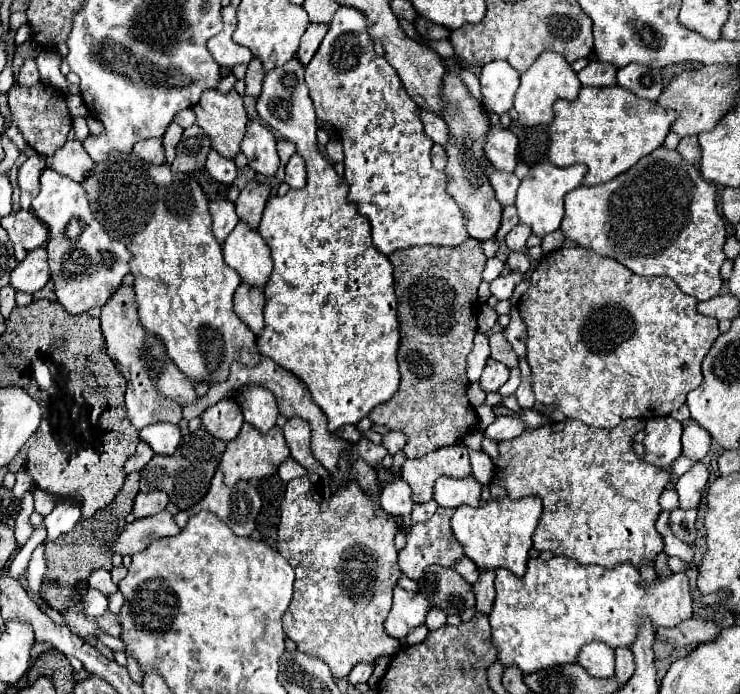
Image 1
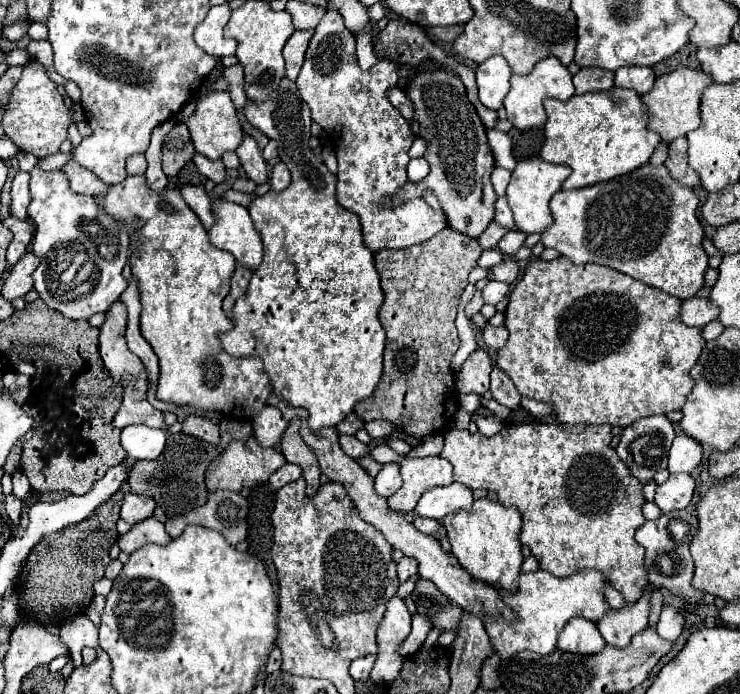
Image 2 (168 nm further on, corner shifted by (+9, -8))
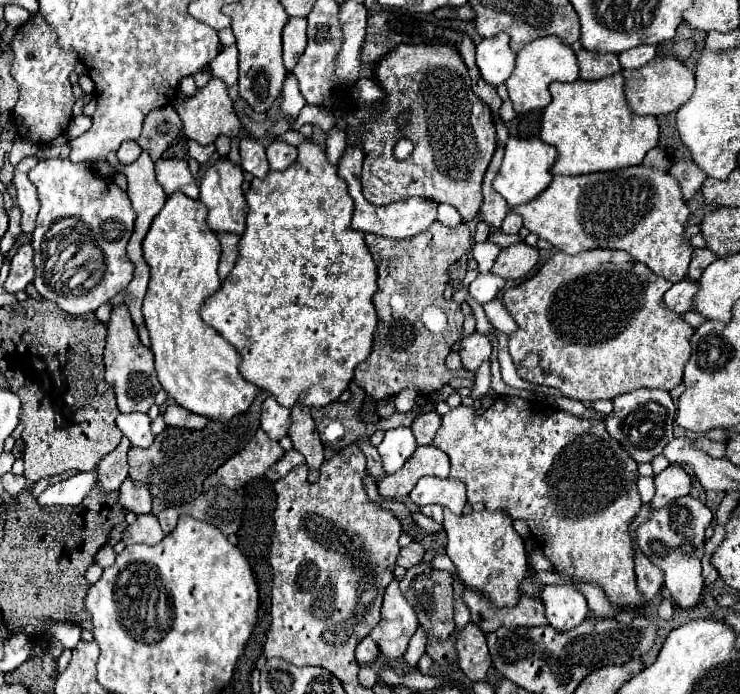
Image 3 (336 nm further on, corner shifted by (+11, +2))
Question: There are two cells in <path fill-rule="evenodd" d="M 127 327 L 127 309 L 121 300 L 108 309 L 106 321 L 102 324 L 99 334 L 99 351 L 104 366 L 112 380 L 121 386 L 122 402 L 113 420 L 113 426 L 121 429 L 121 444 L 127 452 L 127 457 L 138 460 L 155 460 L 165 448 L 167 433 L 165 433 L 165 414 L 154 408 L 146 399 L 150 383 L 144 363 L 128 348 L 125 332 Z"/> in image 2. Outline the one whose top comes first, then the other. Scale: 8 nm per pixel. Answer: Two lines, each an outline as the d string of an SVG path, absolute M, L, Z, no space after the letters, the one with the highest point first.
M118 299L117 302L108 309L106 321L99 327L99 351L102 361L104 361L104 366L108 369L108 373L110 373L112 380L121 386L123 390L122 402L113 420L113 426L117 429L122 429L130 424L143 424L149 428L165 429L165 414L159 409L154 408L146 399L146 391L150 386L148 373L142 360L128 348L125 337L126 327L126 305Z
M130 424L121 429L121 444L127 457L155 460L162 454L167 440L165 429L149 428L143 424Z

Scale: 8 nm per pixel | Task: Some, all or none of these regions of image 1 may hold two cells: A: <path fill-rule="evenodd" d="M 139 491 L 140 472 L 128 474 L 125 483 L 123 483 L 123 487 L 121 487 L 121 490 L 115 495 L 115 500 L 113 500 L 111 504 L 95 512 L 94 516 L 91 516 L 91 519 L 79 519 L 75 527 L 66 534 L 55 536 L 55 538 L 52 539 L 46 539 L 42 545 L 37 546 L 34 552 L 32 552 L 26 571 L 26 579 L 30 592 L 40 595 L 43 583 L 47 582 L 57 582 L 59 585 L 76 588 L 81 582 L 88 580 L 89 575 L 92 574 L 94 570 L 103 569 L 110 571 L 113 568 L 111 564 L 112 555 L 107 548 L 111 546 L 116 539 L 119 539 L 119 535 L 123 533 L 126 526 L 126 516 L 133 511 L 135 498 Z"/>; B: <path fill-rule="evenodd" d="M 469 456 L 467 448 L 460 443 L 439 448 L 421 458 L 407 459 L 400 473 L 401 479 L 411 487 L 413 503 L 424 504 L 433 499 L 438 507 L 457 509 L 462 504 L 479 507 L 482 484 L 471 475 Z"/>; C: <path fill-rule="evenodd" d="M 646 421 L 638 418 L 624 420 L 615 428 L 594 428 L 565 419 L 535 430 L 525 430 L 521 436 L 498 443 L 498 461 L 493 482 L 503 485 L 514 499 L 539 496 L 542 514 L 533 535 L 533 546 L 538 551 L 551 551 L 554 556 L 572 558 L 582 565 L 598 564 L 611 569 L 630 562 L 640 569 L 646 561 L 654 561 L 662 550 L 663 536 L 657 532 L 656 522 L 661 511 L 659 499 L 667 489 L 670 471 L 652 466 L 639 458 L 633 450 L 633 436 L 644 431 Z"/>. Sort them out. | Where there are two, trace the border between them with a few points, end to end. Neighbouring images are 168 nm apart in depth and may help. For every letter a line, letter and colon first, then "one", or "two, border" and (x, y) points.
A: two, border (43, 544), (43, 559), (46, 566), (43, 575), (44, 582)
B: two, border (470, 475), (464, 477), (441, 475), (434, 482), (432, 498)
C: one

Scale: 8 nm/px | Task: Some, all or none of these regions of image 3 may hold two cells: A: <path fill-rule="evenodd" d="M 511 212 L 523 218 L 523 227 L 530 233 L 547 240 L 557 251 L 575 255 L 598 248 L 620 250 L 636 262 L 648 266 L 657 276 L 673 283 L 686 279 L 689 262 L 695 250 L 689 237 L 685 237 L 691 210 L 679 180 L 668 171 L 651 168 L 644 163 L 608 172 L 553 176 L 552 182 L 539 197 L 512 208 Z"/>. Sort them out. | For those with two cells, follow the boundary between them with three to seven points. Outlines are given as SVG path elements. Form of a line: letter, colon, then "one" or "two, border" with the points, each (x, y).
A: one

